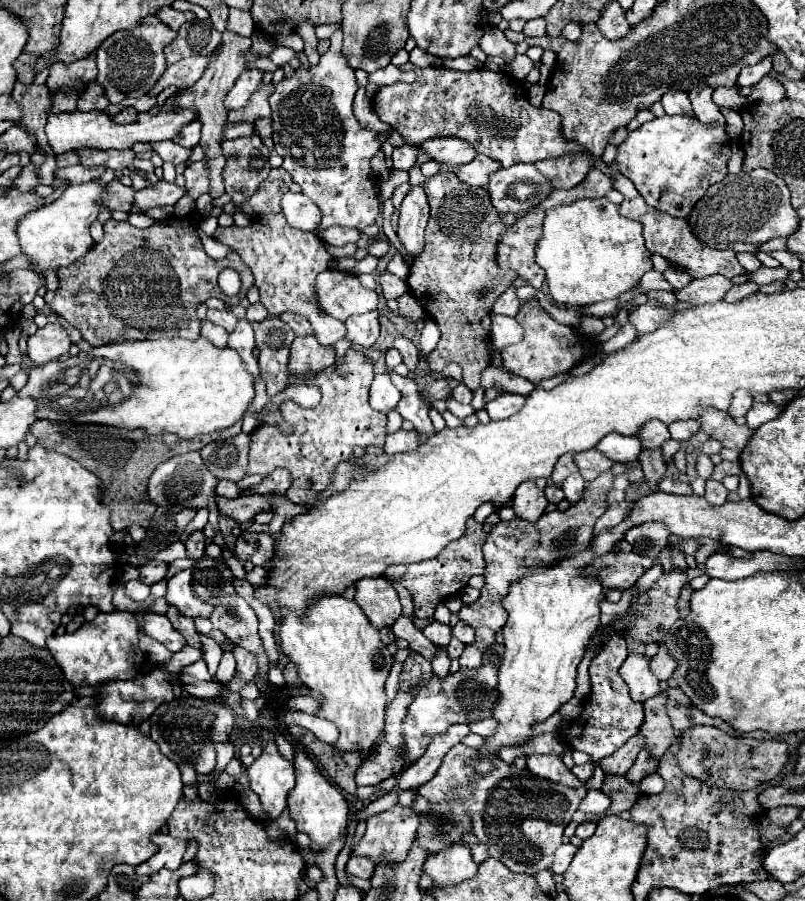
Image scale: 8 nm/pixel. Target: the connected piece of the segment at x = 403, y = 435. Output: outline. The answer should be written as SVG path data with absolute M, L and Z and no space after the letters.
M396 431L392 435L386 437L384 443L384 453L402 453L402 451L410 451L416 449L418 443L418 435L416 431Z

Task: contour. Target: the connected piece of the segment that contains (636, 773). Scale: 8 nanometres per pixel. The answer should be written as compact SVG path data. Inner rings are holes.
M642 749L642 751L638 753L634 765L628 769L626 777L632 779L632 783L638 785L646 775L650 775L650 773L656 771L656 765L658 765L658 759L654 759L646 749Z

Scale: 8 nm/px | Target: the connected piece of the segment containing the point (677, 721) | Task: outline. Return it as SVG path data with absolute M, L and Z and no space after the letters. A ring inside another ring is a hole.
M678 687L668 689L666 709L668 709L668 715L670 715L670 721L672 721L672 727L674 727L676 735L678 735L678 731L682 733L682 731L688 729L690 725L712 725L712 727L718 727L720 731L730 736L735 737L738 735L732 727L728 727L726 723L722 723L720 719L708 717L708 715L704 715L700 709L692 707L692 705L690 705L690 699L688 699Z

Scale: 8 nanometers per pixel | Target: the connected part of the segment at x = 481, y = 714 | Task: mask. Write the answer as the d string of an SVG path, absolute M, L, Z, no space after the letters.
M486 663L478 669L460 669L458 673L448 675L444 681L436 675L426 683L414 687L410 693L414 695L414 703L408 709L404 719L404 739L406 739L406 761L414 763L420 759L432 741L434 735L444 733L454 723L470 723L478 719L486 719L492 715L492 707L496 703L496 683L498 683L498 667Z

